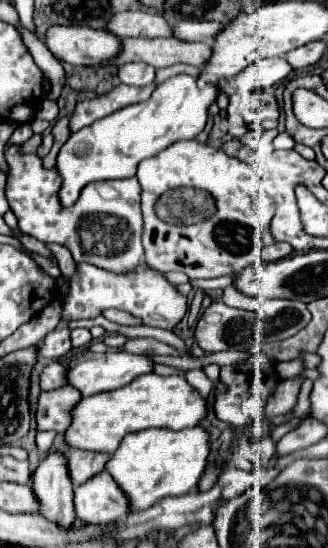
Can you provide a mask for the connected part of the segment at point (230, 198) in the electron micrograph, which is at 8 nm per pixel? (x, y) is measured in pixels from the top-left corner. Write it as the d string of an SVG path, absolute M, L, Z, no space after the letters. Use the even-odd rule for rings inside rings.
M181 140L171 148L159 152L151 160L139 164L137 180L141 184L141 210L143 210L143 246L145 262L157 272L177 270L189 278L217 278L241 272L243 268L261 260L261 232L271 226L275 206L267 192L261 188L253 170L237 160L197 140ZM177 188L195 188L213 196L215 214L191 226L167 224L157 216L155 204L161 194Z

